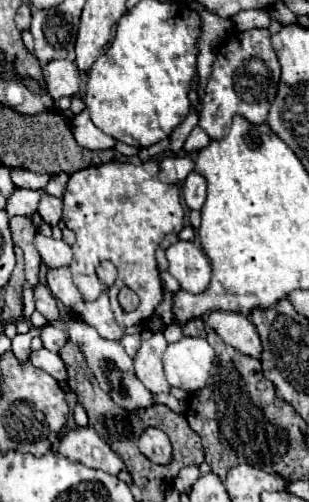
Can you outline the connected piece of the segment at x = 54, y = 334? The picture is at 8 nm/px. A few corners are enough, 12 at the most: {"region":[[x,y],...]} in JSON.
{"region":[[47,324],[41,332],[43,346],[59,352],[69,336],[65,330]]}

